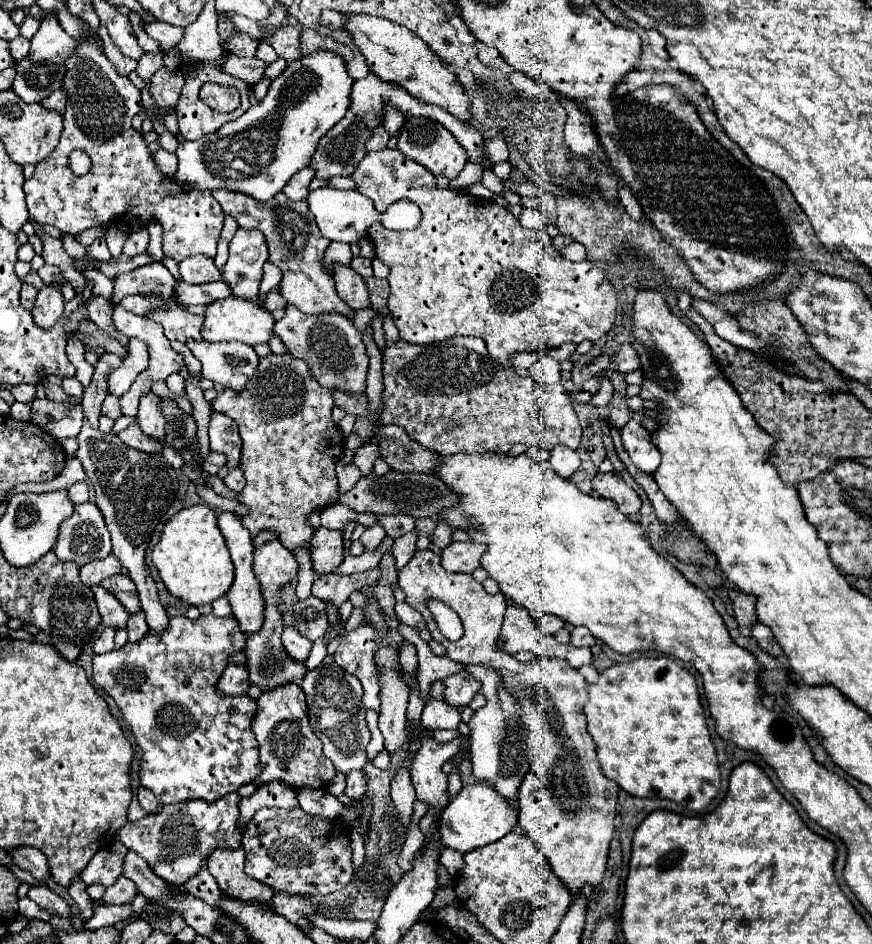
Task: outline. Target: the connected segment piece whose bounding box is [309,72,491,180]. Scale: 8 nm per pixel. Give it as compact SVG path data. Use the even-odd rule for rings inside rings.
M369 72L365 78L355 80L353 84L355 90L355 104L351 104L349 112L343 116L343 120L339 124L335 124L317 144L315 154L311 156L309 168L315 170L315 178L319 180L327 180L333 176L349 176L359 162L363 160L363 156L367 154L365 150L365 140L369 140L369 132L373 132L373 128L377 128L377 124L383 124L383 114L387 108L395 108L399 110L405 118L433 118L439 124L443 124L455 138L457 142L467 150L469 160L483 164L485 168L491 168L491 164L483 158L483 136L479 132L475 132L475 128L465 126L463 122L457 122L447 110L439 108L439 106L429 106L429 104L421 104L417 98L409 96L407 92L401 92L401 88L393 88L393 84L381 84L381 80L377 80L377 76L373 72Z

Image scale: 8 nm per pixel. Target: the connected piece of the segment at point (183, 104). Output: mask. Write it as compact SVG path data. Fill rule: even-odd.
M227 52L223 54L221 60L217 60L217 62L203 62L205 68L193 70L189 76L185 76L185 86L183 86L181 98L179 98L179 102L177 102L177 118L179 118L179 130L181 130L183 138L187 138L187 140L199 140L199 138L205 136L205 134L215 132L215 130L221 128L225 122L241 116L241 114L251 106L251 96L249 96L247 84L241 82L241 80L237 80L237 78L233 78L233 76L227 76L227 74L223 74L223 72L219 70L219 66L225 62L225 58L227 58ZM205 82L217 82L217 84L223 84L223 86L235 86L235 88L239 90L239 94L241 94L241 106L239 106L237 110L229 112L229 114L223 114L223 112L217 112L217 110L209 108L209 106L203 104L201 98L199 98L199 88L201 88Z

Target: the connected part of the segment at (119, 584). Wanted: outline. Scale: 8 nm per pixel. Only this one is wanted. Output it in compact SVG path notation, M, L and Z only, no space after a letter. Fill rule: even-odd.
M113 574L101 582L103 588L111 590L113 596L127 608L129 614L141 612L141 602L137 600L137 586L127 574Z

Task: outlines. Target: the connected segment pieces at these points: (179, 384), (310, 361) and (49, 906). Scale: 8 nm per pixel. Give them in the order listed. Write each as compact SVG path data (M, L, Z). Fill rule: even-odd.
M171 374L165 382L167 382L167 386L169 386L169 390L171 390L173 394L185 396L185 380L183 380L179 374Z
M289 306L287 314L277 320L275 334L283 340L289 354L305 360L311 376L329 390L343 390L353 398L361 398L365 394L365 378L369 358L365 354L365 346L361 342L361 332L351 324L349 318L339 314L303 314L301 310Z
M43 884L43 886L31 886L31 890L29 890L27 896L29 896L39 908L47 910L49 914L59 914L59 916L71 918L71 908L69 908L69 904L67 904L61 896L53 894L45 884Z

